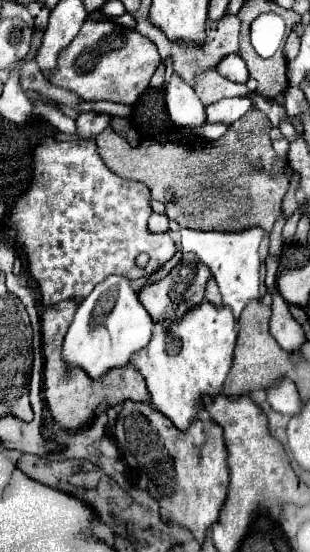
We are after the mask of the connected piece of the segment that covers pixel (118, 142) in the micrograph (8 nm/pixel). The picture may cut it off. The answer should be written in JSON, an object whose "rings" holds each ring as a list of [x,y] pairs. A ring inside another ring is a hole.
{"rings":[[[252,108],[248,110],[238,122],[234,122],[228,128],[228,134],[234,134],[236,138],[236,156],[230,160],[222,160],[222,152],[214,152],[216,144],[214,140],[210,142],[198,142],[198,144],[178,144],[178,142],[154,142],[154,140],[142,140],[138,146],[130,146],[126,138],[116,134],[112,128],[106,128],[96,136],[96,146],[110,170],[118,174],[120,178],[130,178],[138,180],[148,186],[150,194],[154,200],[162,200],[166,206],[166,216],[170,220],[176,220],[182,228],[194,228],[194,230],[248,230],[250,226],[258,226],[264,232],[272,228],[274,218],[280,214],[280,202],[282,196],[288,192],[288,180],[272,180],[266,170],[272,166],[272,144],[270,144],[270,134],[272,124],[266,118],[264,112]],[[254,114],[254,124],[250,124],[250,116]],[[260,160],[260,168],[254,166],[254,162]],[[166,192],[174,194],[174,200],[166,200]]]}

